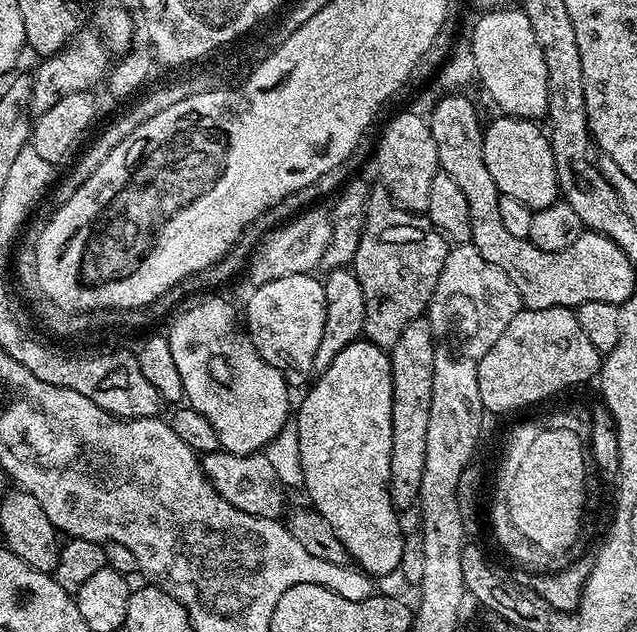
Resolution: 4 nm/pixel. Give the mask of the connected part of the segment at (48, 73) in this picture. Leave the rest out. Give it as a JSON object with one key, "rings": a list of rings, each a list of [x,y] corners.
{"rings":[[[81,28],[64,50],[39,62],[41,65],[37,67],[36,75],[30,79],[32,90],[28,96],[28,112],[33,118],[50,111],[50,107],[54,107],[54,103],[58,103],[58,99],[66,95],[95,90],[95,85],[99,81],[101,84],[107,78],[110,72],[110,64],[108,65],[110,49],[103,36],[95,28],[92,29]]]}

